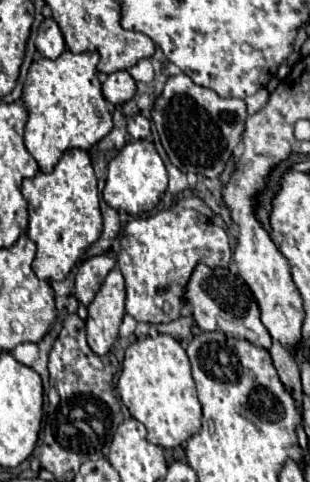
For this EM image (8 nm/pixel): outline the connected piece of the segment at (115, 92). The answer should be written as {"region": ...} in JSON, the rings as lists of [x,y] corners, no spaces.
{"region":[[[114,72],[102,84],[104,98],[112,104],[124,104],[136,96],[136,82],[128,72]]]}

